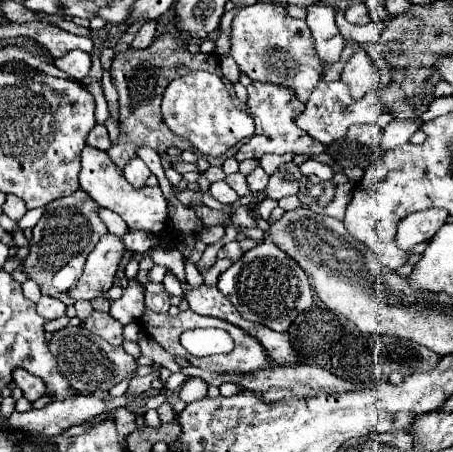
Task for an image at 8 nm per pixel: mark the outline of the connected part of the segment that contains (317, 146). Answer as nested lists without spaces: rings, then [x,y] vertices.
[[[250,83],[248,85],[248,109],[256,121],[256,135],[252,135],[238,149],[238,153],[234,155],[236,161],[246,161],[246,159],[258,161],[266,153],[276,153],[276,155],[286,155],[286,153],[318,155],[318,153],[324,153],[326,147],[318,141],[310,139],[310,135],[306,135],[306,131],[302,131],[294,123],[294,117],[298,117],[304,111],[304,107],[290,89],[278,87],[272,83]]]

